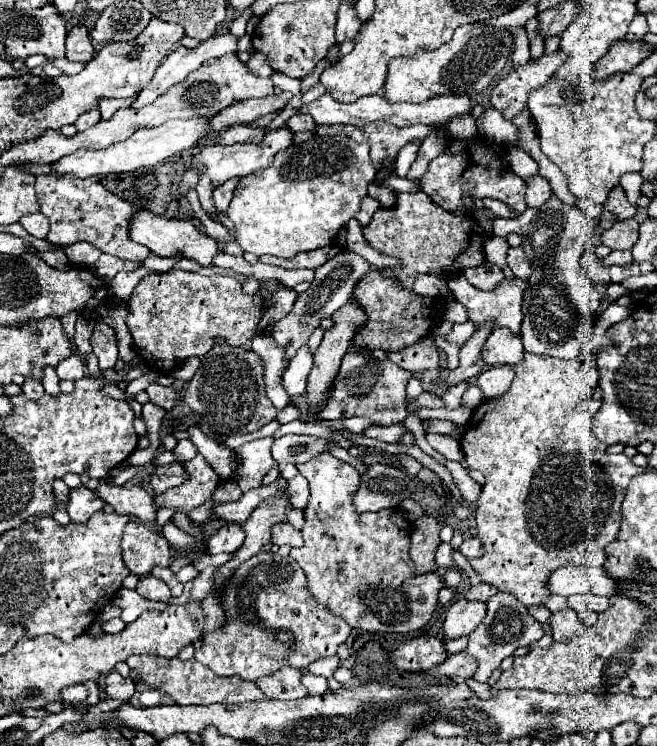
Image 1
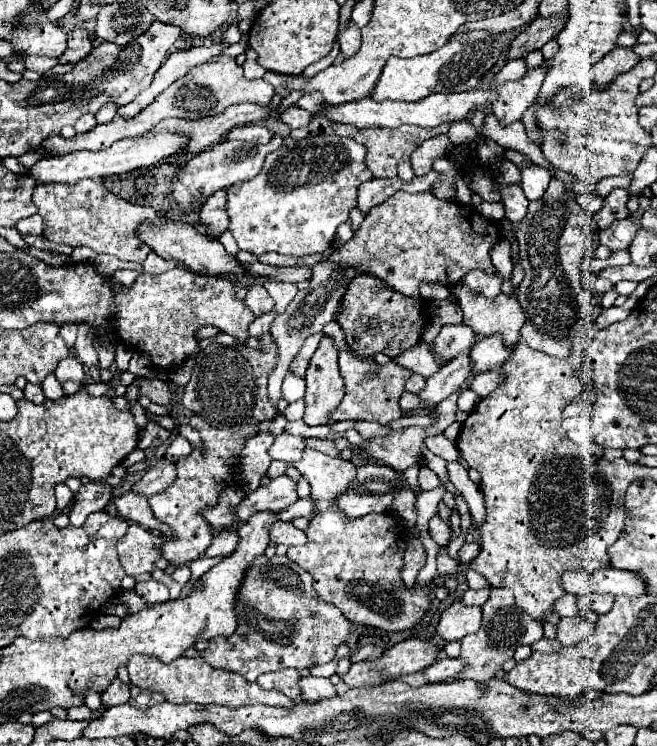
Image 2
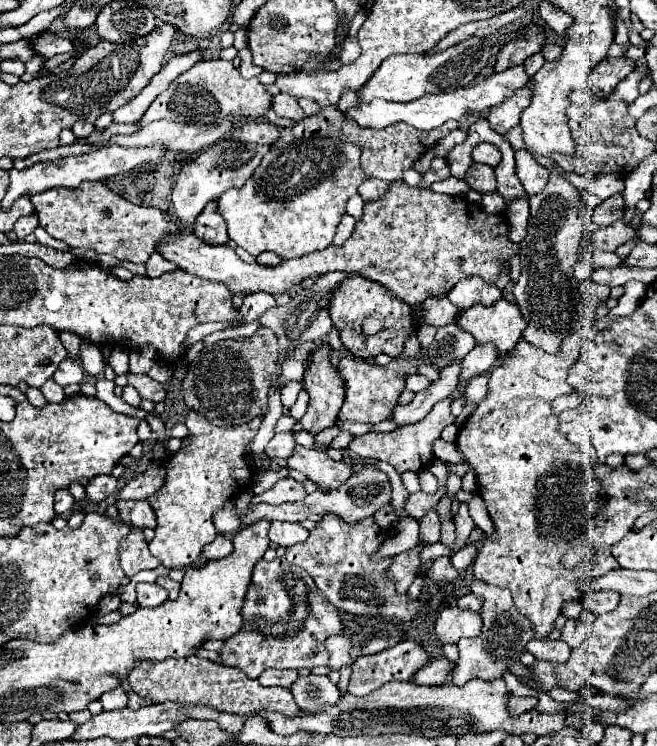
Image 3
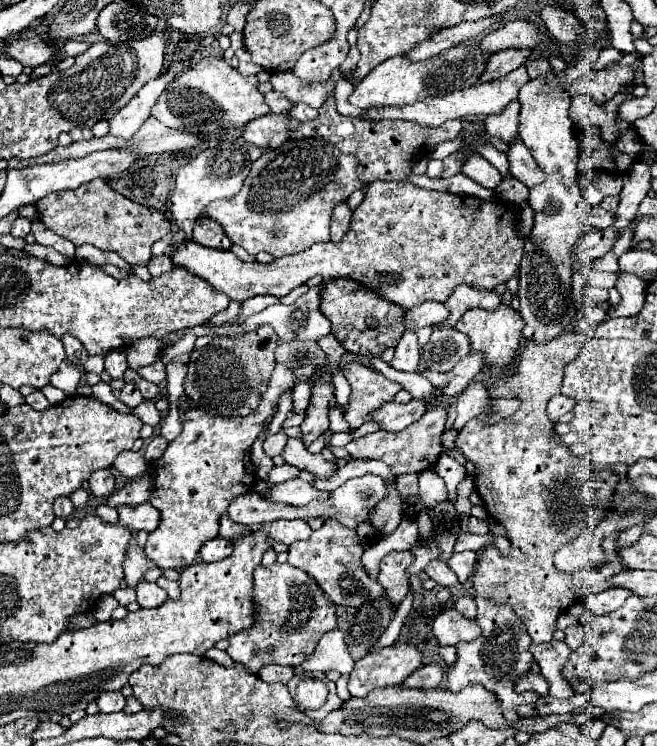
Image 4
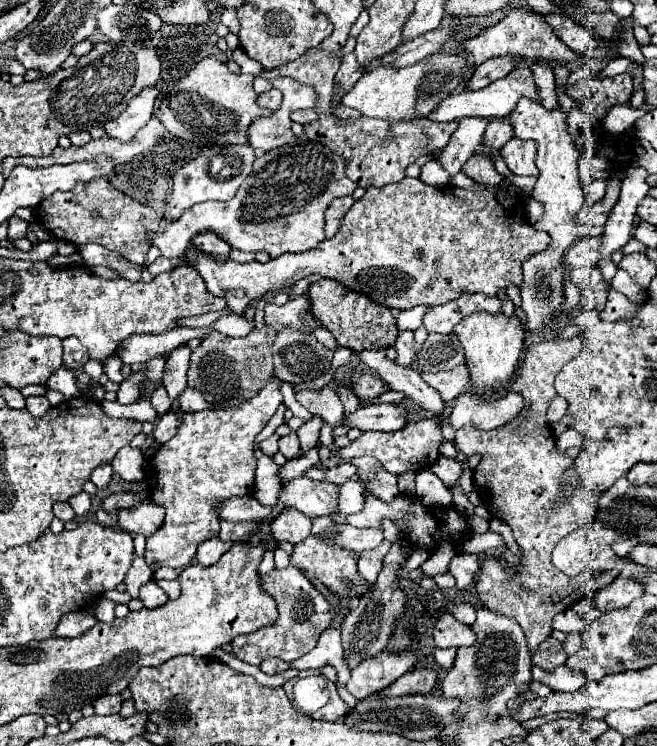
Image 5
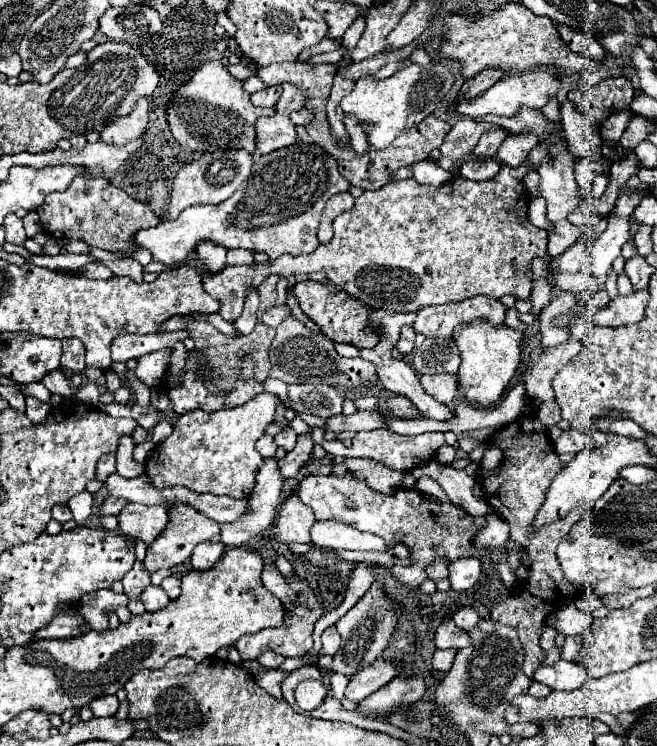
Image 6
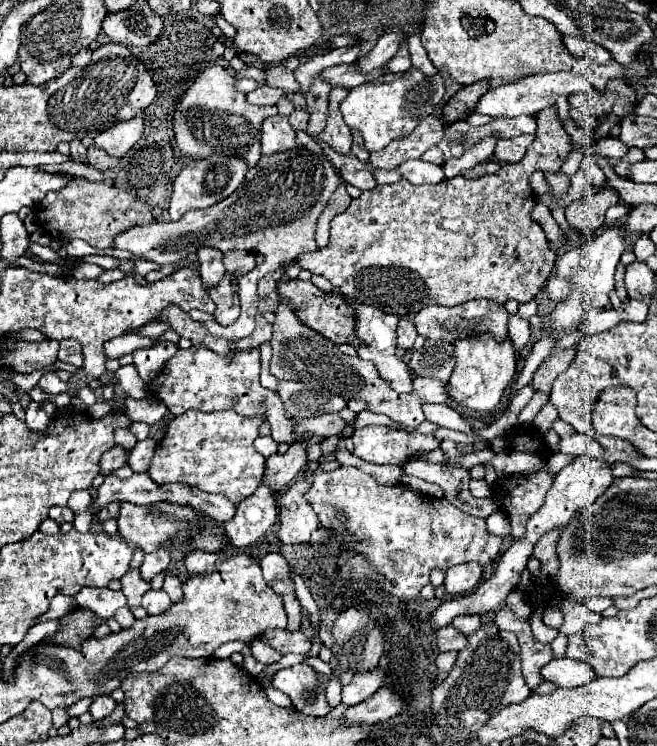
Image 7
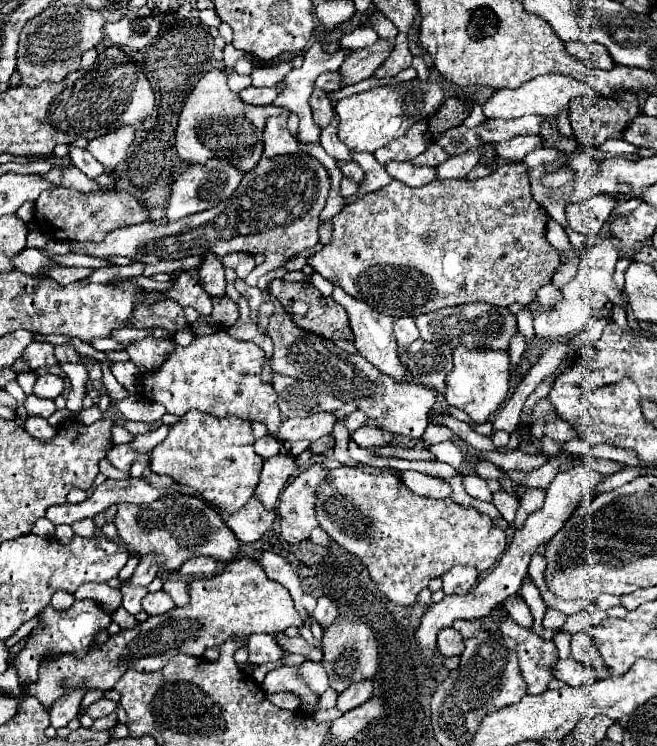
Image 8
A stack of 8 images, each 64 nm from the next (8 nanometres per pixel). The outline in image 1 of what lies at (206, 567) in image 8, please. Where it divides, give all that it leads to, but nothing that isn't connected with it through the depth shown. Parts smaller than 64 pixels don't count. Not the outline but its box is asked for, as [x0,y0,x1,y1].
[208,524,244,554]

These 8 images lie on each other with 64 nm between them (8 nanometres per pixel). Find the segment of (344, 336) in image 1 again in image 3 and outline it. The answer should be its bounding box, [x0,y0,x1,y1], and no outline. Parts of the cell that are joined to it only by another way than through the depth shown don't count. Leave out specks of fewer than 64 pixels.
[300,342,344,434]

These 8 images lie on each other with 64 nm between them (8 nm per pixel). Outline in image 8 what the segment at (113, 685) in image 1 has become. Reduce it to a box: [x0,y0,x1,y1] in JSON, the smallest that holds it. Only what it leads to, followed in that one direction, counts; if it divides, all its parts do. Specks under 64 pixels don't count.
[86,698,118,720]

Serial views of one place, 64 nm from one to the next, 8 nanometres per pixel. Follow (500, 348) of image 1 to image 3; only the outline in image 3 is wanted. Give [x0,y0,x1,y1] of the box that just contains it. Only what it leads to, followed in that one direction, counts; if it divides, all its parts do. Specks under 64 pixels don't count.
[460,344,500,384]

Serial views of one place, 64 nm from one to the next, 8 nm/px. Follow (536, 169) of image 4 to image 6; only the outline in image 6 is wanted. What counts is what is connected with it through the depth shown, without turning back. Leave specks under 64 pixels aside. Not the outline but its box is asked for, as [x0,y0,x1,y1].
[498,134,538,168]

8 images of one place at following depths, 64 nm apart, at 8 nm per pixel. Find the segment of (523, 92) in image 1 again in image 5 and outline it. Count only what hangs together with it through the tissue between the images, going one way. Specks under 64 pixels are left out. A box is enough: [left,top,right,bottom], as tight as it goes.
[484,118,514,152]

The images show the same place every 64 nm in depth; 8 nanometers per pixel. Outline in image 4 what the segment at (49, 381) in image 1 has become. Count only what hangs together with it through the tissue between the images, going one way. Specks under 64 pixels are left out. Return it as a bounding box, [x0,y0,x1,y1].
[42,384,66,404]

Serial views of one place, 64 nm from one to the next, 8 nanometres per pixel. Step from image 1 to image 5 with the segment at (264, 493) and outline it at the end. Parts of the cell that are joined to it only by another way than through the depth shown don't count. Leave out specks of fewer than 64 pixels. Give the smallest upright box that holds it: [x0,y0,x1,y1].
[278,476,338,518]

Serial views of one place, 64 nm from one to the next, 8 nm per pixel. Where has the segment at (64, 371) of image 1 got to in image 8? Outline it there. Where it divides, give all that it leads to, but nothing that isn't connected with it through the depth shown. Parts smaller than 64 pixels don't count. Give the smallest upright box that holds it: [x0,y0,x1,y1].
[34,374,64,398]

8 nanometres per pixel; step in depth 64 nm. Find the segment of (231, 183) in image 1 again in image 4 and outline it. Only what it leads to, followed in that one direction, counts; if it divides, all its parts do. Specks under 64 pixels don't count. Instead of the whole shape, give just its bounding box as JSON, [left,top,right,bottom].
[192,220,232,250]

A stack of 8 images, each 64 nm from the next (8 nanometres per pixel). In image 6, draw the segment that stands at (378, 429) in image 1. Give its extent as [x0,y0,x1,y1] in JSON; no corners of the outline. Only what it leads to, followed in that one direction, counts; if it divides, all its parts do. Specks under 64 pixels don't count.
[288,384,344,420]

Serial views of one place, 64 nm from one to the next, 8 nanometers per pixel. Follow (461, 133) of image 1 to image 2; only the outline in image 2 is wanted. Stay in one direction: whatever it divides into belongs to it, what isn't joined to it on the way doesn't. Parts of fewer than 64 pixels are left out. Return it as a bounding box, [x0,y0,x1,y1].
[448,120,478,146]

